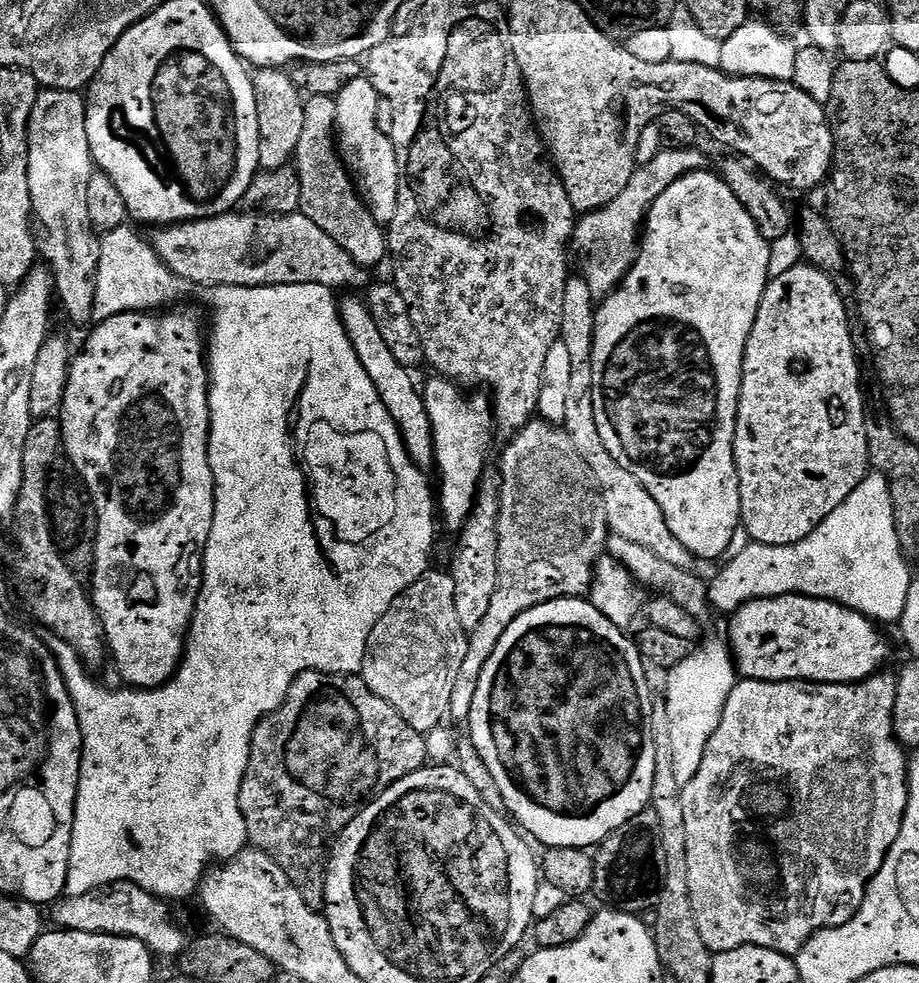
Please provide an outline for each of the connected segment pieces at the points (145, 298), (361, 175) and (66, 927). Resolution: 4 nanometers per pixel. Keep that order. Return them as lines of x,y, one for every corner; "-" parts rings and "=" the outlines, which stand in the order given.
127,223
100,236
101,262
98,263
97,288
94,294
93,321
109,320
123,312
152,312
172,306
186,288
160,260
147,239
142,240
=
362,74
346,90
334,97
336,102
336,143
341,160
352,177
364,205
374,219
386,226
394,222
402,212
398,202
400,171
398,154
392,145
391,135
380,129
380,104
382,97
367,75
=
123,880
117,884
107,884
104,888
90,890
90,894
68,896
61,899
51,909
52,920
57,929
65,932
85,932
86,934
106,934
107,936
129,936
152,951
153,957
172,956
179,958
190,943
190,936
172,917
167,903
158,896
152,896
142,886

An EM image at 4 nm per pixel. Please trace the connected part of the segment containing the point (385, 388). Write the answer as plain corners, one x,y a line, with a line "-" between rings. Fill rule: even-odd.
344,294
339,297
340,321
350,338
350,346
354,346
354,354
358,354
358,362
370,374
370,382
374,382
374,390
382,398
382,406
394,418
396,429
400,431
400,437
404,439
406,450
410,458
422,470
431,469
436,462
436,451
434,450
434,434
430,426
430,414
426,414
424,398
418,384
412,381
413,373
390,354
390,346
382,339
377,324
370,314
367,303
360,300
356,294
-
344,296
344,297
343,297

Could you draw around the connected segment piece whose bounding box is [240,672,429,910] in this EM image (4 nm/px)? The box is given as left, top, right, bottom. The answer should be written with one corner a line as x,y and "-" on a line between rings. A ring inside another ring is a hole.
303,672
298,674
298,678
294,678
282,706
277,712
272,712
264,720
261,720
260,725
252,735
250,762
246,766
246,774
242,778
242,786
240,787
240,809
242,810
242,818
246,818
248,844
260,852
265,852
267,856
274,858
274,862
278,862
278,866
282,866
286,878
290,878
290,882
298,890
298,894
302,894
306,906
317,910
323,909
330,849
333,847
334,841
340,833
346,830
346,826
350,826
350,822
354,822
354,818
371,800
381,796
394,782
414,774
428,763
425,733
414,730
414,726
407,724
398,714
398,710
394,710
394,706
390,706
385,700
378,698
378,694
370,691
366,682
359,675
337,674
335,672

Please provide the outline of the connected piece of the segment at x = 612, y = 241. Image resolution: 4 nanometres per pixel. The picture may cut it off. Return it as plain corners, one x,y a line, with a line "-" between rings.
696,146
665,147
654,158
654,162
646,162
637,167
630,182
626,182
626,190
622,190
614,202
593,212
585,212
577,219
570,239
570,252
575,267
576,264
580,267
577,268
578,274
590,288
592,296
603,298
610,295
624,280
624,275
632,269
640,250
644,222
654,202
658,202
658,197
687,172
698,172
709,167
707,158
698,149

